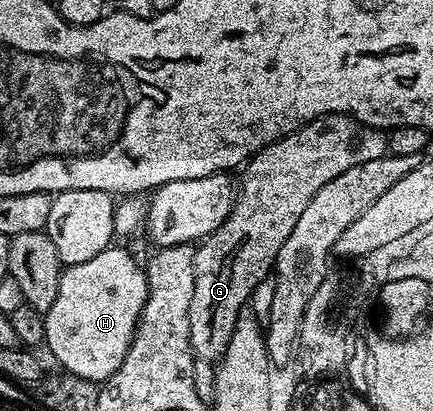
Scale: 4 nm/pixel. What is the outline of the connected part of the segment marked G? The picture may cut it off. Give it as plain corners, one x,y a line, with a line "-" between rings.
325,114
301,126
296,132
268,144
249,158
241,171
242,183
237,183
230,215
212,233
201,239
194,251
194,283
192,304
188,308
188,324
190,347
199,359
213,363
222,357
228,348
228,340
232,340
236,320
247,309
256,284
260,284
260,280
271,273
278,249
284,240
288,240
292,228
296,228
296,220
300,212
308,208
308,200
312,200
312,196
316,196
316,192
320,192
328,180
336,180
340,172
348,172
348,168
356,168
356,164
376,160
386,153
388,138
378,127
366,126
348,114

